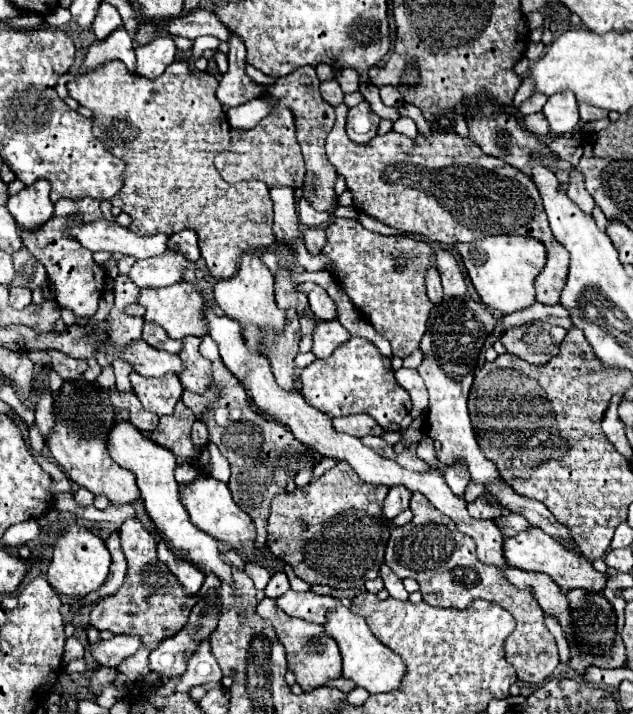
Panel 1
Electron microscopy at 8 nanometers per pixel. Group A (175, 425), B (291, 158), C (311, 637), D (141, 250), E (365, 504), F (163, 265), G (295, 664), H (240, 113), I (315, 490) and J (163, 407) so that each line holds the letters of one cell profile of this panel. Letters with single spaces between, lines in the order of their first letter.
A
B
C G
D
E I
F
H
J

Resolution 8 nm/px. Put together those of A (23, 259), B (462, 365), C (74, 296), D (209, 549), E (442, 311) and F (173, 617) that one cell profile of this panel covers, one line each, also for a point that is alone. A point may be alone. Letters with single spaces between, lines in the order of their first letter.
A
B E
C
D
F

